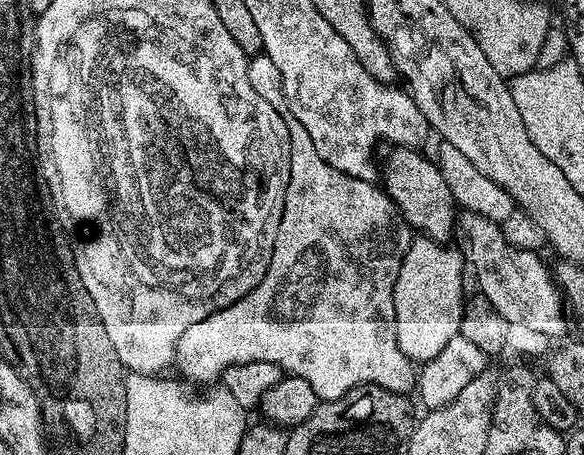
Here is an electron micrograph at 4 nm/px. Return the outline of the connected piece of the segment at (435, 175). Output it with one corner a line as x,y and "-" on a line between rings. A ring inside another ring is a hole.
395,147
387,155
387,160
381,163
381,183
385,188
387,195
397,205
397,209
407,221
407,226
412,232
429,239
438,239
440,241
450,240
450,235
457,231
457,204
453,193
445,183
442,176
442,169
438,162
426,159
422,150
414,147

